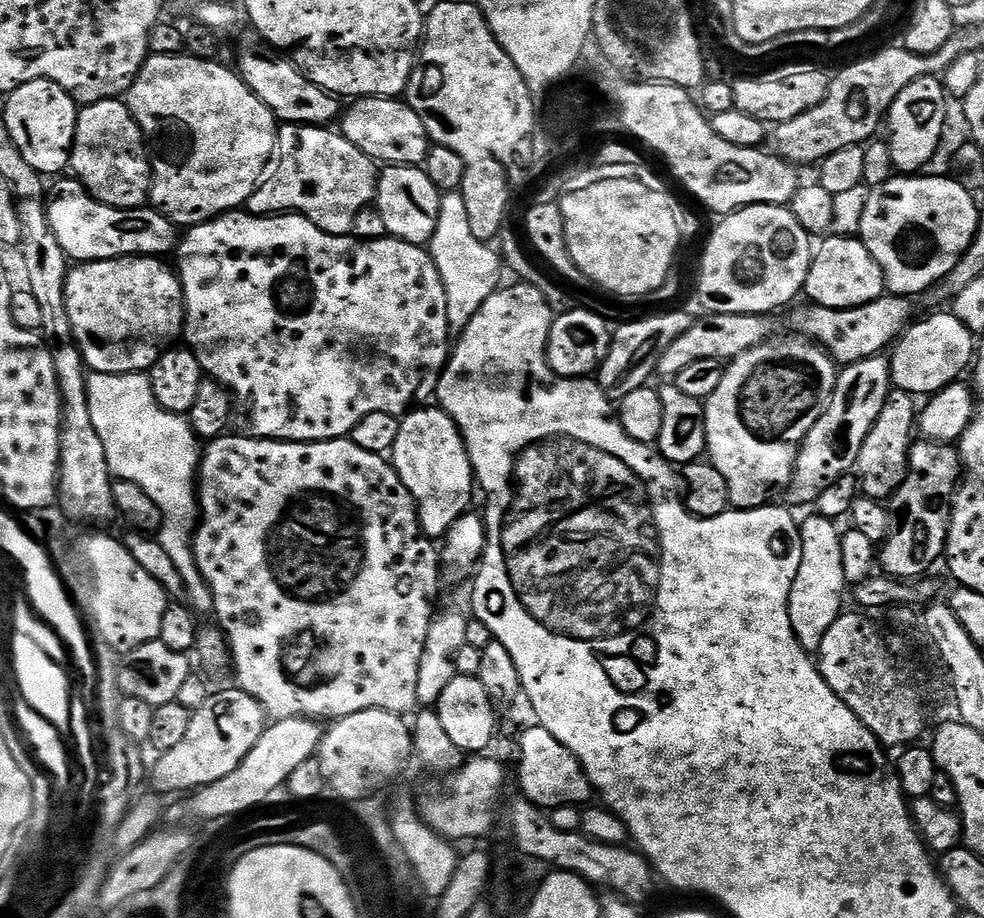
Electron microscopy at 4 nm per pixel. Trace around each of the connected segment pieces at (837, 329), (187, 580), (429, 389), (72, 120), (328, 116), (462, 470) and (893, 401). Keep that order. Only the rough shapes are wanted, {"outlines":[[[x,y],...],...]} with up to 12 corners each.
{"outlines":[[[907,296],[857,308],[809,303],[791,331],[837,365],[881,355],[913,323]],[[143,372],[88,376],[90,422],[117,481],[142,486],[197,613],[192,549],[202,444]],[[229,212],[183,233],[183,339],[256,439],[433,399],[421,245]],[[49,80],[6,96],[6,126],[45,178],[72,163],[78,105]],[[255,43],[238,75],[284,124],[328,126],[342,104]],[[439,406],[401,419],[390,463],[424,533],[471,509],[464,435]],[[893,390],[862,450],[860,492],[887,501],[908,476],[918,404]]]}

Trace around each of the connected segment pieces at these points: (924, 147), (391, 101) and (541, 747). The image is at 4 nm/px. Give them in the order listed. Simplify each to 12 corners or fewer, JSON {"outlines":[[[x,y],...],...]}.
{"outlines":[[[919,76],[886,117],[893,169],[920,174],[936,156],[949,97]],[[400,98],[347,105],[338,128],[384,166],[423,165],[422,118]],[[550,734],[520,736],[520,788],[538,808],[584,806],[584,767]]]}

